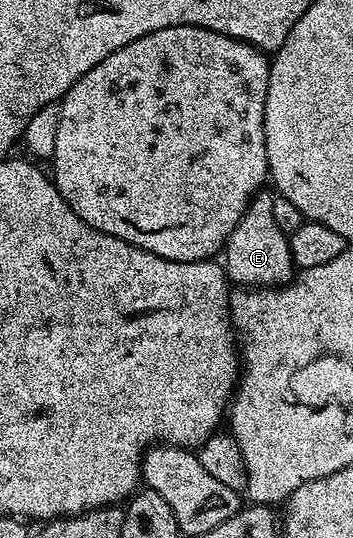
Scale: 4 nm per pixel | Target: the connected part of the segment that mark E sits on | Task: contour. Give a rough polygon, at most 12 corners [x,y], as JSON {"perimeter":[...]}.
{"perimeter":[[259,190],[226,241],[226,276],[277,288],[295,277],[289,237]]}

